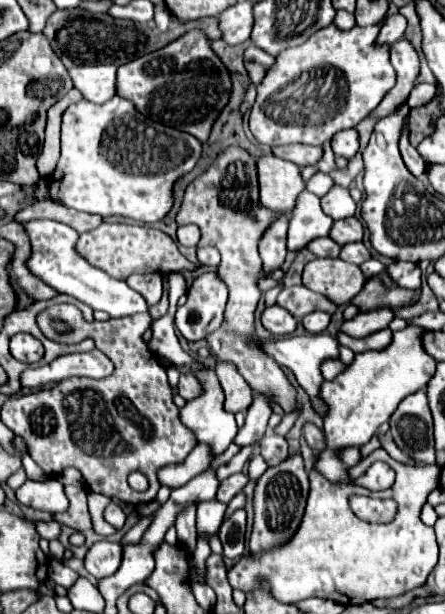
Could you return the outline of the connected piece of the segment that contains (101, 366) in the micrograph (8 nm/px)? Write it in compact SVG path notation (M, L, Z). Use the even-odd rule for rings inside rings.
M97 348L81 354L67 354L59 356L51 364L39 366L39 368L27 368L21 374L21 386L25 388L37 388L49 382L59 382L67 376L87 376L87 378L105 378L109 372L113 372L111 360L97 352Z

